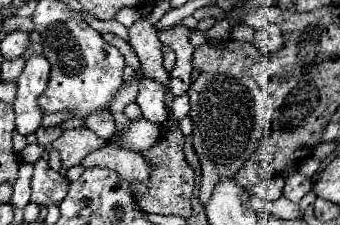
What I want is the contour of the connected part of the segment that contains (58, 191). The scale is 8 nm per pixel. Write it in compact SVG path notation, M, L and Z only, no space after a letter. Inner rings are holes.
M46 159L36 161L30 203L36 203L38 207L60 205L68 193L68 187L70 187L70 181L64 175L52 171Z

